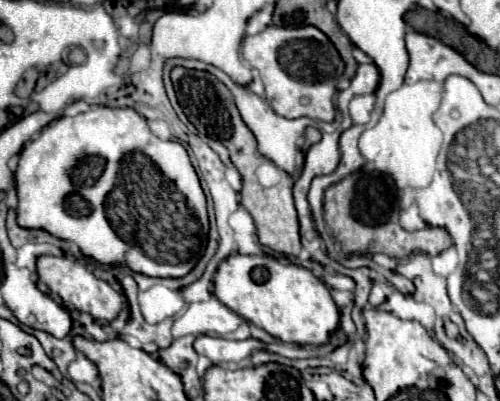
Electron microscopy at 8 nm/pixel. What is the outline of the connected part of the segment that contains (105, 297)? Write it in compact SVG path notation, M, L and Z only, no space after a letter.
M40 257L38 259L38 279L56 295L60 295L60 299L64 301L64 305L74 307L80 313L88 313L92 315L96 321L102 323L110 323L112 319L118 317L118 313L122 311L124 305L124 297L114 291L106 281L94 277L84 265L68 259L68 257Z

